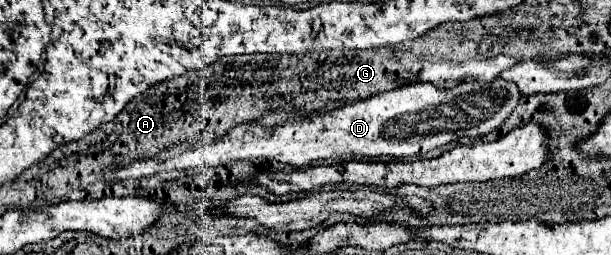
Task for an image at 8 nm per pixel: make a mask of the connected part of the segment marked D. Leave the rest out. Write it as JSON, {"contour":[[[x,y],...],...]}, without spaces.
{"contour":[[[503,78],[493,80],[491,84],[481,84],[477,80],[463,82],[457,88],[451,90],[437,90],[433,84],[411,84],[401,86],[391,92],[383,92],[377,96],[371,96],[361,102],[347,104],[345,108],[331,112],[327,116],[313,116],[309,120],[289,120],[283,126],[259,126],[259,124],[239,124],[231,128],[223,136],[235,136],[235,160],[251,160],[251,158],[265,158],[265,160],[279,160],[281,164],[289,164],[295,168],[309,166],[313,160],[329,160],[339,158],[345,154],[359,154],[359,156],[415,156],[425,154],[437,146],[443,146],[451,140],[457,140],[461,136],[483,136],[491,130],[497,130],[503,120],[511,114],[511,110],[517,106],[517,100],[521,98],[519,88],[513,82],[507,82]]]}

